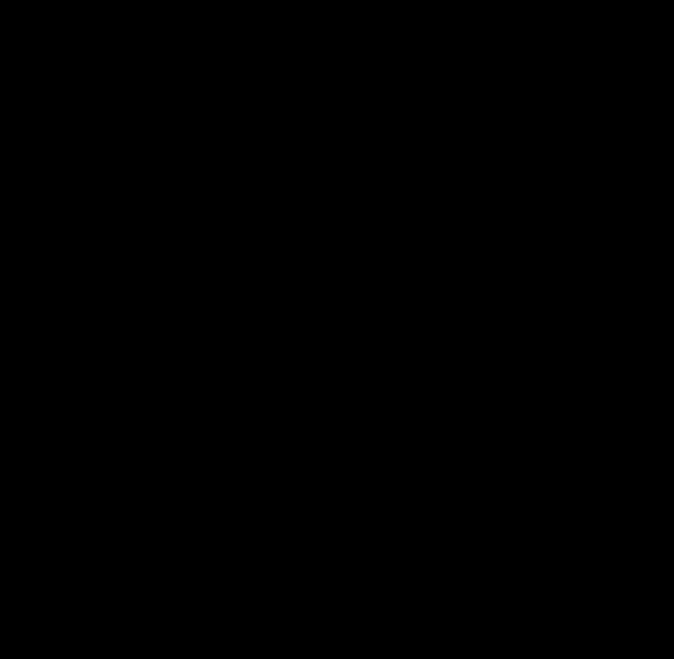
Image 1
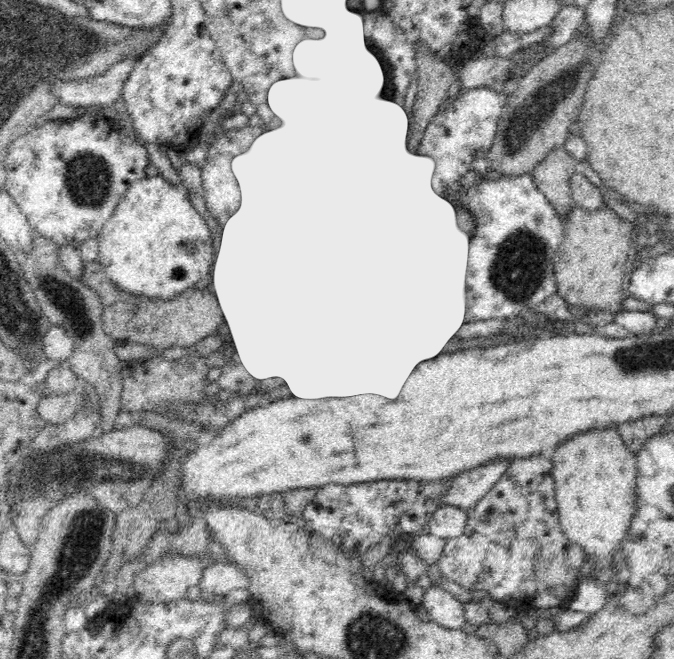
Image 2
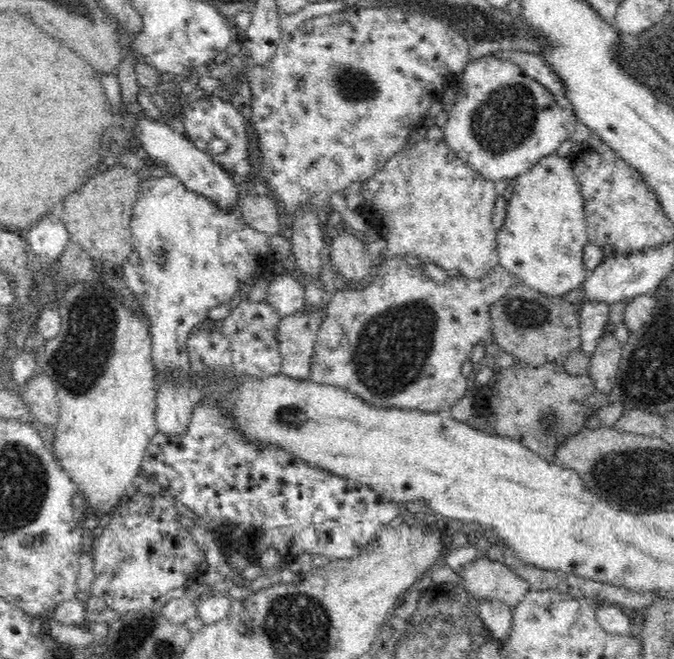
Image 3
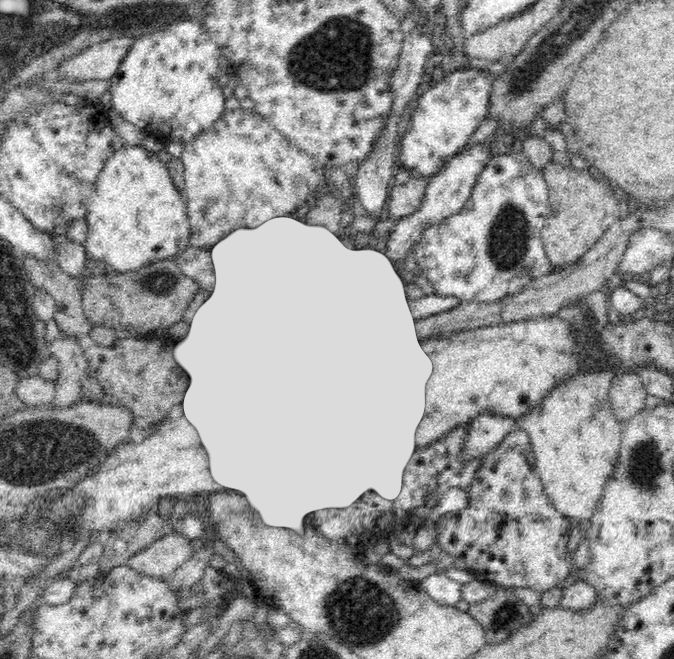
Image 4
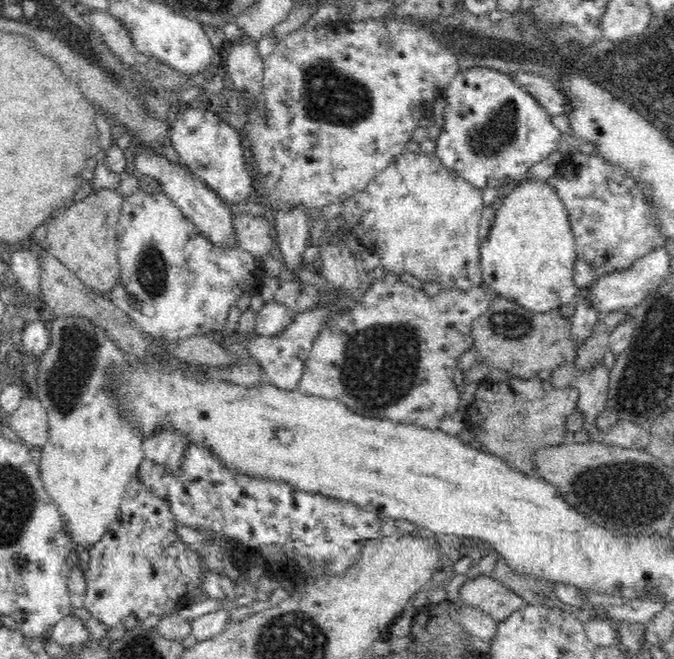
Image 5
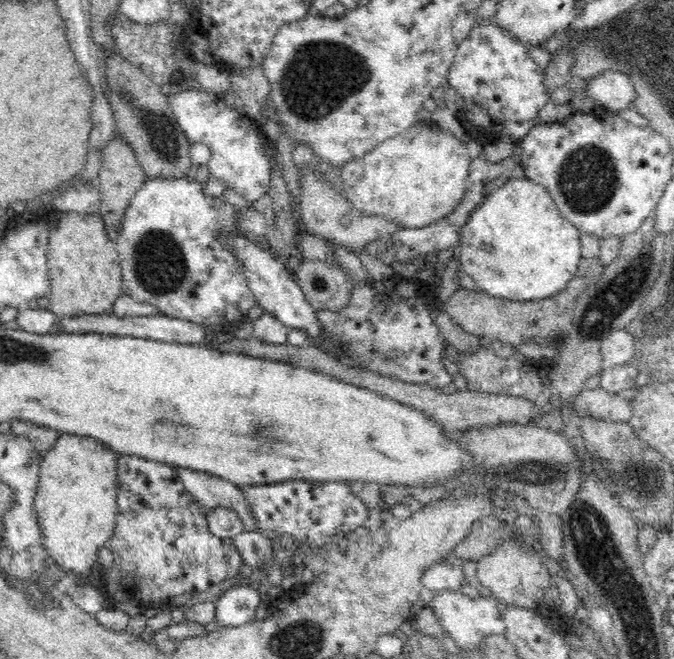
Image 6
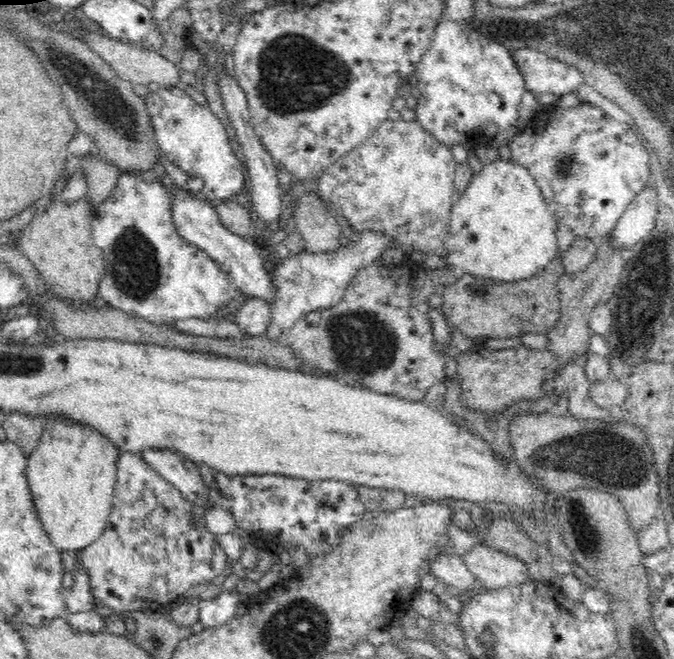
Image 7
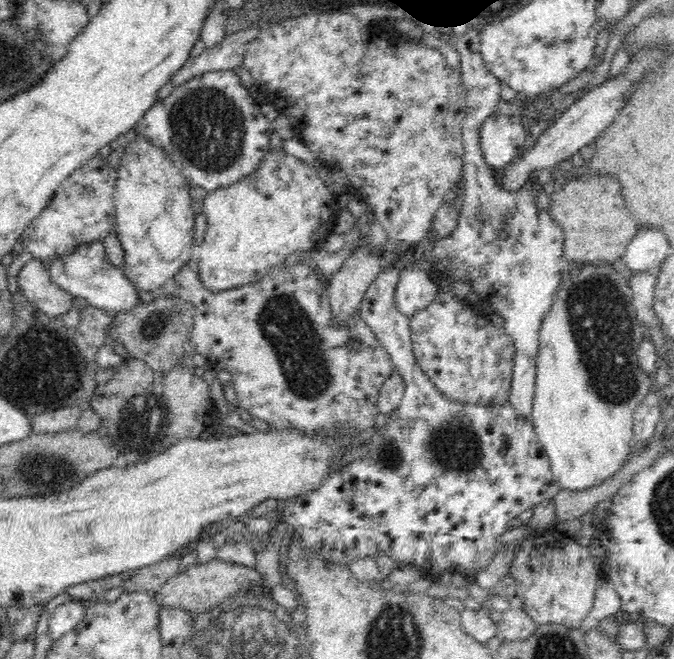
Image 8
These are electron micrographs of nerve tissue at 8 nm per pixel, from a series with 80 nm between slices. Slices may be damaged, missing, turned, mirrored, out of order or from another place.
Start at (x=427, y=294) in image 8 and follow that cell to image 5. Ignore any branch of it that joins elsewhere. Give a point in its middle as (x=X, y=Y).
(x=273, y=319)

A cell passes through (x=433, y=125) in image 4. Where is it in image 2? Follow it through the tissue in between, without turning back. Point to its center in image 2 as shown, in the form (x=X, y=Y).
(x=445, y=153)

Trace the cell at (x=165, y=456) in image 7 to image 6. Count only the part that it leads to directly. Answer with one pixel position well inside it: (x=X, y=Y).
(x=212, y=492)

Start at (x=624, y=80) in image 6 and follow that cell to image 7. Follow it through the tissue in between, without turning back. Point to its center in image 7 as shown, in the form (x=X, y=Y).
(x=543, y=74)

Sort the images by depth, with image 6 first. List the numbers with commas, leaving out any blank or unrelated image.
6, 2, 7, 4, 5, 3, 8

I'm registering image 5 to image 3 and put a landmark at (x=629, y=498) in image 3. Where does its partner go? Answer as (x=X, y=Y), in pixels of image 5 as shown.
(x=617, y=513)

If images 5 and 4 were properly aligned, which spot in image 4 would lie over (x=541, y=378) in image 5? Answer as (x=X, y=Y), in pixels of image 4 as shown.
(x=120, y=337)

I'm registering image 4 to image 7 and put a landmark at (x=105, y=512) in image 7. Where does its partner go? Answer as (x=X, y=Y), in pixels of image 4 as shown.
(x=545, y=485)

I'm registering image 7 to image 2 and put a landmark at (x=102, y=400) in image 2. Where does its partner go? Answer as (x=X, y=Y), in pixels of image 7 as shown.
(x=560, y=386)

